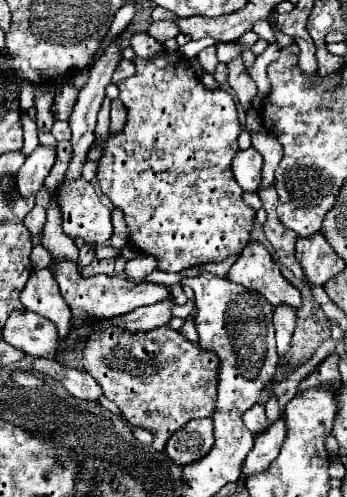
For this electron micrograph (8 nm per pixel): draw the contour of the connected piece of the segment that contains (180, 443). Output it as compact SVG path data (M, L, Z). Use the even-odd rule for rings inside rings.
M193 419L175 431L167 443L167 455L173 463L185 467L203 459L213 447L213 421Z

